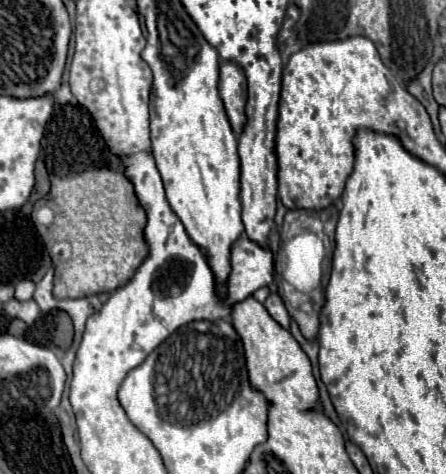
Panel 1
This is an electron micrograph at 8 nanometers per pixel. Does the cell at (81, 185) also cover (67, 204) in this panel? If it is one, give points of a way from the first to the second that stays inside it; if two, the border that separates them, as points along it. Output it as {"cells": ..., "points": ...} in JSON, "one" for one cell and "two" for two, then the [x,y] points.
{"cells":"one","points":[[73,195]]}

